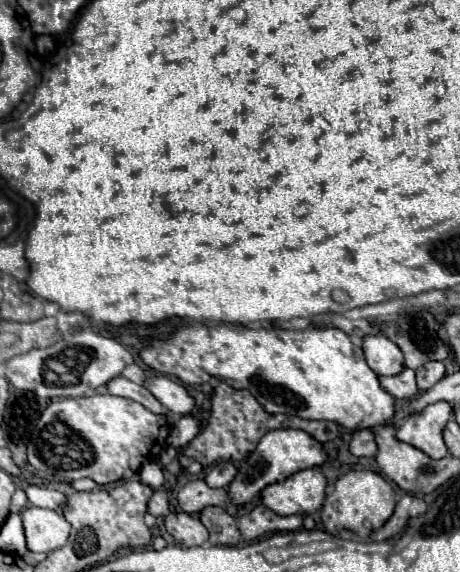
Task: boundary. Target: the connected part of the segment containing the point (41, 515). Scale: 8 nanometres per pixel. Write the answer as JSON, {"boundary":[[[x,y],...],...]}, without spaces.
{"boundary":[[[26,507],[20,515],[24,521],[24,533],[30,551],[50,553],[68,543],[72,527],[68,527],[68,521],[58,511],[42,507]]]}

